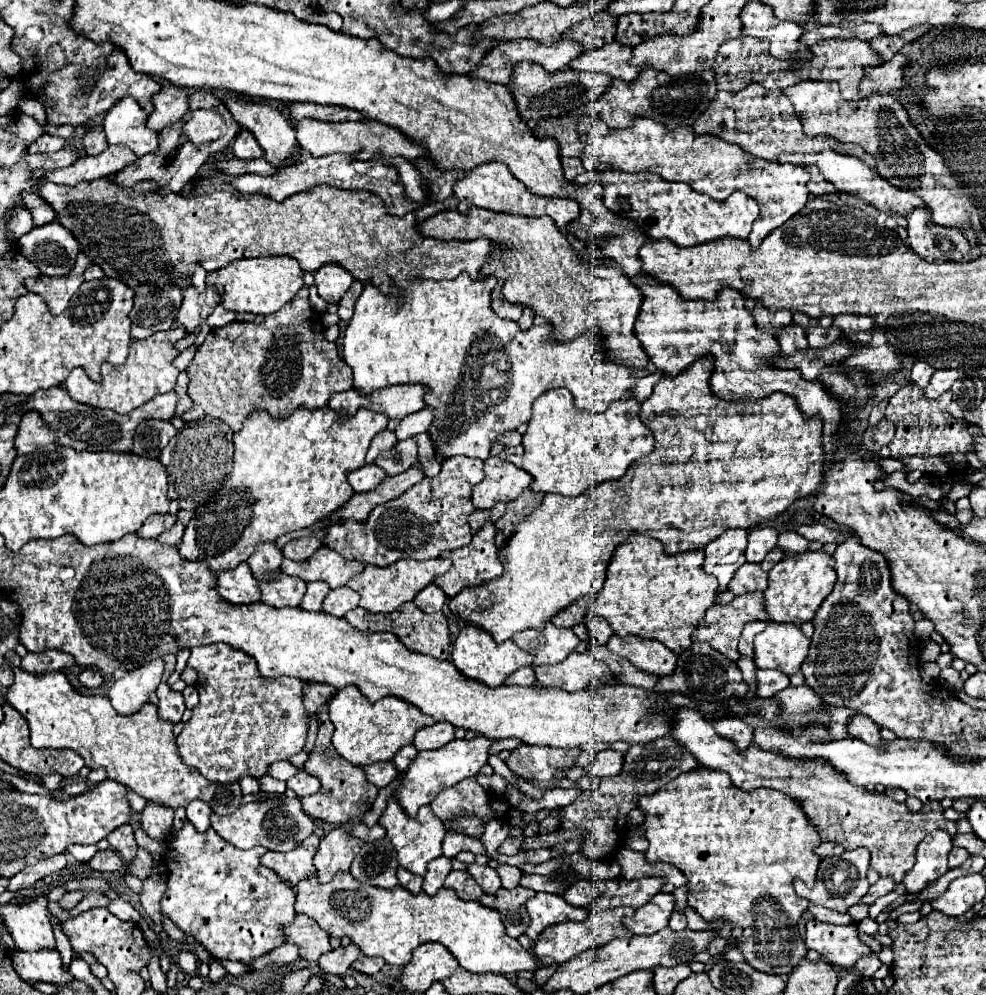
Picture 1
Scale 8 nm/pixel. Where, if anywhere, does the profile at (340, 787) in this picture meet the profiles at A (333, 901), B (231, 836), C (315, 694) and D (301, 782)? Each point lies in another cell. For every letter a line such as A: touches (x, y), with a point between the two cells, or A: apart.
A: apart
B: touches (305, 812)
C: touches (320, 707)
D: touches (317, 779)

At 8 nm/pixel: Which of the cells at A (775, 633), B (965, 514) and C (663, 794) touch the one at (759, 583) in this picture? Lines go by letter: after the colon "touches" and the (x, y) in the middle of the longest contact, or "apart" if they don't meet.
A: apart
B: apart
C: apart

